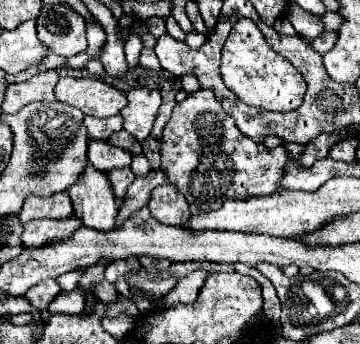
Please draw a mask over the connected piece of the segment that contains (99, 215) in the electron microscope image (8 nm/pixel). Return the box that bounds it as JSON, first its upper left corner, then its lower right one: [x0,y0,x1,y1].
[68,163,118,231]

